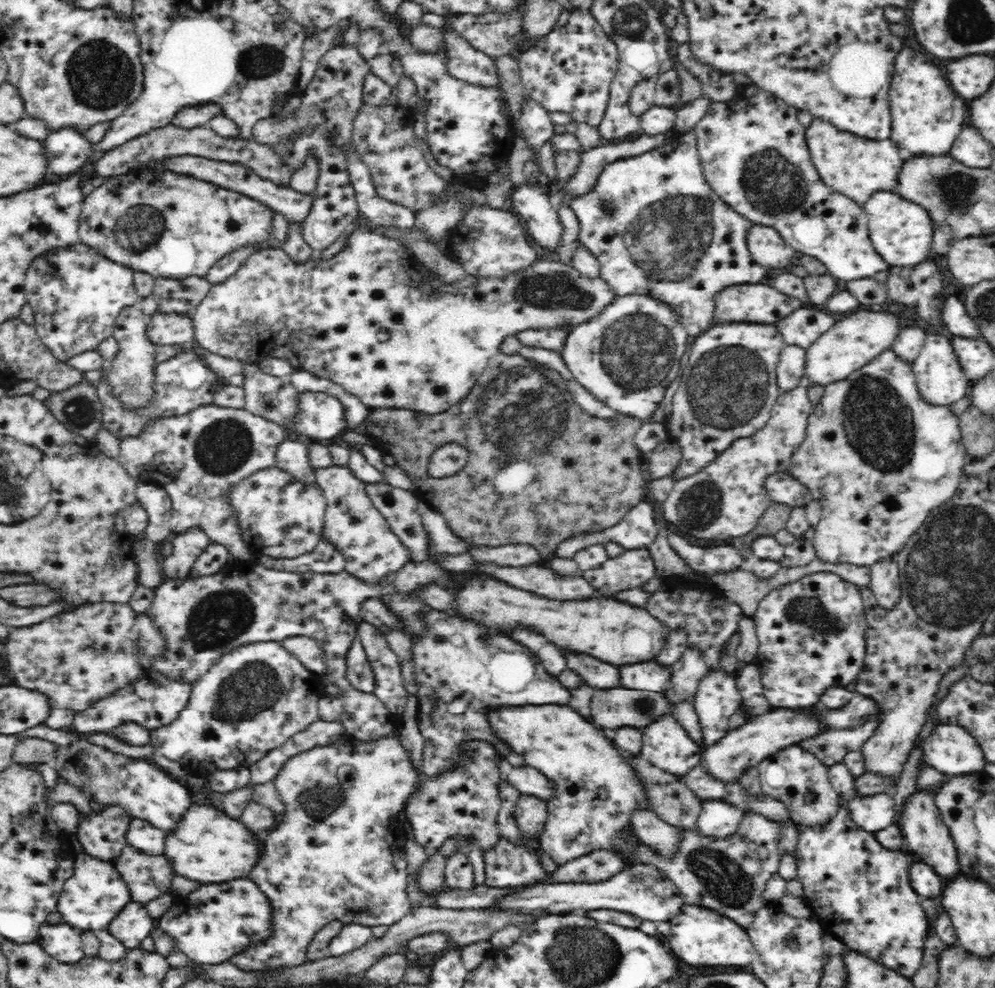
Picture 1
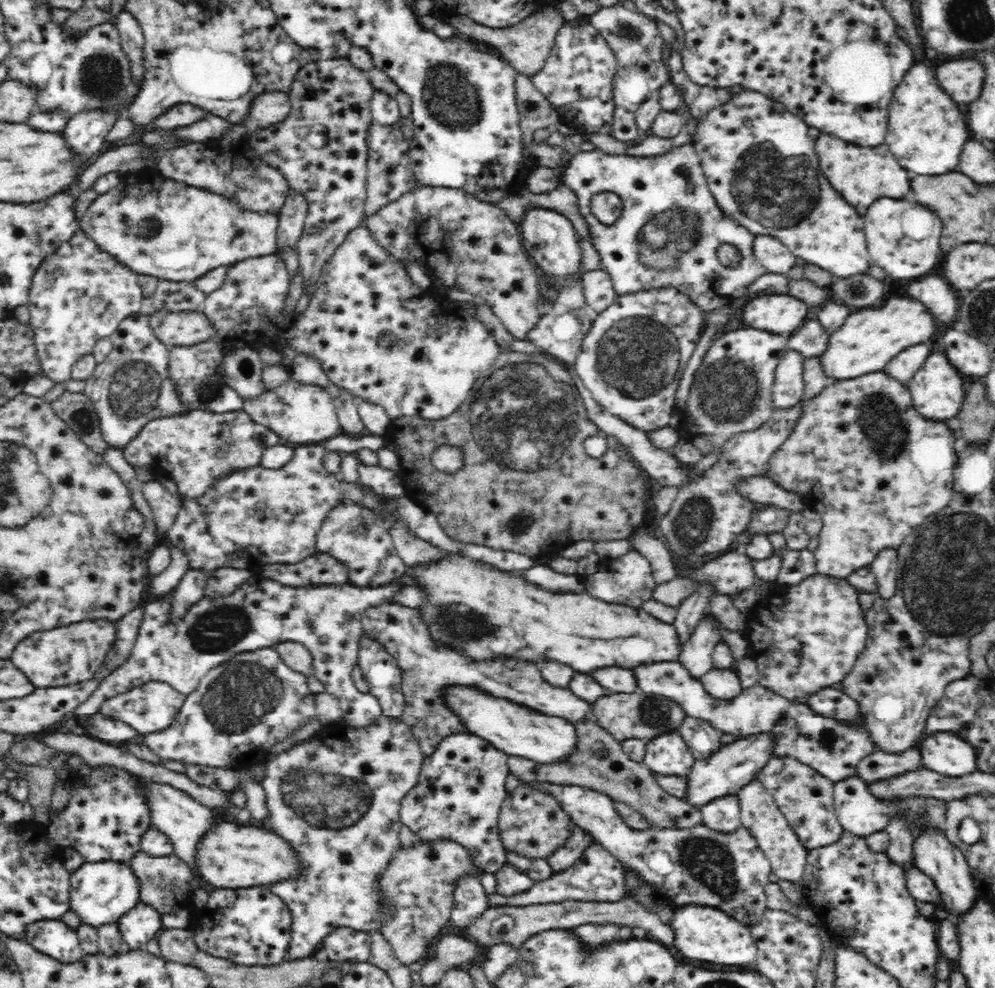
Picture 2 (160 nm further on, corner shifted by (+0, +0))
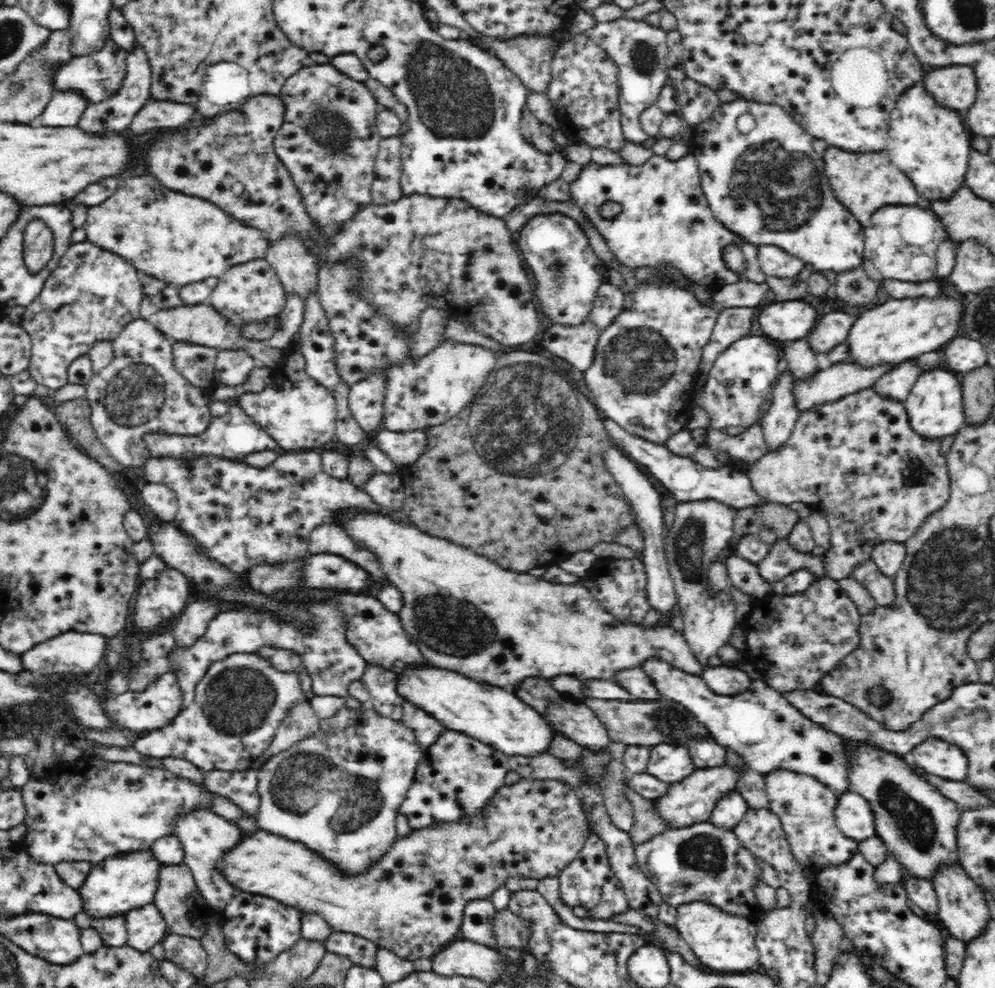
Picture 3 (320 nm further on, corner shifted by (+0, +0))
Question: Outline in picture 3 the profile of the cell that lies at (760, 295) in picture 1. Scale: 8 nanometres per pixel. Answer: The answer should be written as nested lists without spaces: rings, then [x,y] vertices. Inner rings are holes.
[[[776,300],[771,301],[768,306],[762,305],[762,310],[758,314],[758,326],[762,330],[762,334],[775,341],[795,341],[807,338],[809,332],[815,325],[817,314],[816,309],[806,302],[800,302],[800,300],[785,300],[784,302],[778,302]]]

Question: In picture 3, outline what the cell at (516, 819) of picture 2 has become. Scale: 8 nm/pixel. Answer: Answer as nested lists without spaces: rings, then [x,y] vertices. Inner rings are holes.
[[[521,779],[520,782],[514,784],[514,786],[505,784],[502,788],[498,789],[493,801],[490,802],[490,806],[484,808],[484,812],[480,812],[478,816],[462,818],[460,822],[450,824],[436,824],[436,826],[428,829],[413,830],[408,836],[398,836],[396,842],[392,844],[392,848],[382,856],[382,860],[376,862],[368,872],[364,872],[364,874],[360,874],[360,876],[340,876],[337,868],[331,866],[329,862],[326,862],[314,851],[306,848],[304,844],[296,844],[296,842],[292,842],[292,840],[284,840],[284,838],[280,838],[280,836],[274,836],[274,834],[270,834],[270,832],[264,832],[264,829],[258,829],[260,832],[250,834],[252,838],[250,838],[250,836],[244,836],[244,838],[242,838],[240,842],[236,842],[232,848],[225,850],[220,854],[219,859],[215,862],[215,866],[217,866],[217,870],[219,870],[219,874],[223,876],[223,879],[237,890],[270,896],[298,910],[318,911],[326,917],[328,923],[334,927],[334,931],[346,931],[362,935],[362,937],[376,943],[378,947],[387,948],[396,953],[400,958],[408,960],[411,963],[413,963],[414,960],[418,960],[418,958],[430,959],[439,950],[442,950],[450,941],[460,937],[459,930],[462,920],[463,906],[468,899],[476,897],[490,898],[494,890],[504,886],[505,878],[514,873],[526,877],[534,877],[536,879],[544,879],[548,876],[558,876],[561,870],[577,857],[578,851],[582,848],[582,845],[591,834],[589,828],[587,828],[586,813],[584,813],[581,798],[578,796],[578,791],[571,786],[566,786],[564,782],[558,780]]]

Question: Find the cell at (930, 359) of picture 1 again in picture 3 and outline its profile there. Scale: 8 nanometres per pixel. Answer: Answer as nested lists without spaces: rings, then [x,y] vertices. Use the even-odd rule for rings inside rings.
[[[943,365],[923,371],[914,381],[905,405],[910,415],[912,428],[926,437],[940,437],[954,434],[965,425],[963,413],[963,388],[960,376]]]

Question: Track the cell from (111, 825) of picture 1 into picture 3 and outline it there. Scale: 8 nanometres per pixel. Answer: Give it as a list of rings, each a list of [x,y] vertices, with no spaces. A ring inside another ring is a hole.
[[[85,752],[80,758],[74,761],[60,761],[54,764],[52,774],[44,778],[34,778],[28,781],[20,792],[26,803],[26,818],[24,823],[27,831],[22,839],[26,844],[28,853],[32,853],[36,859],[48,864],[66,861],[86,861],[89,863],[99,863],[103,860],[113,858],[114,856],[130,854],[130,852],[148,851],[150,845],[161,836],[170,835],[173,827],[173,818],[180,813],[185,813],[193,808],[209,809],[210,792],[207,792],[204,786],[196,786],[193,782],[184,778],[178,778],[173,772],[164,768],[150,768],[138,766],[137,764],[126,764],[126,762],[114,762],[106,759],[100,759],[98,756],[91,756]]]

